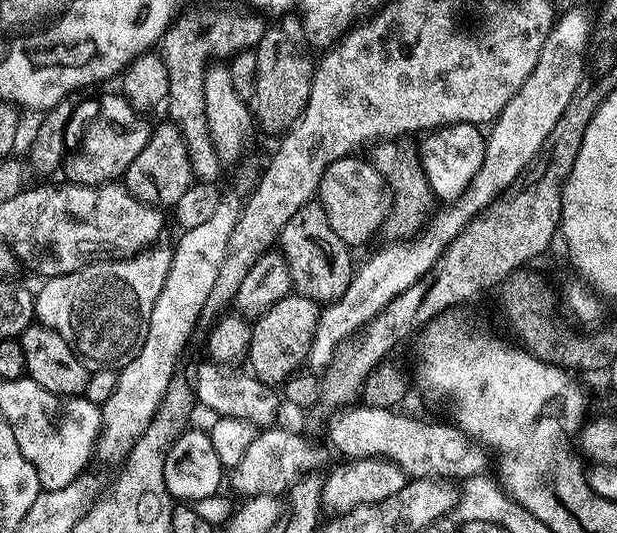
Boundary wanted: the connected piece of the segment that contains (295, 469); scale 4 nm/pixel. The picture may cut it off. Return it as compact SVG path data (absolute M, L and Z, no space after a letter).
M265 427L246 450L242 462L238 462L238 466L231 469L230 484L232 480L233 486L241 492L241 497L283 497L287 488L289 491L304 477L320 472L319 468L324 464L323 450L296 432L287 432L284 428L276 427Z

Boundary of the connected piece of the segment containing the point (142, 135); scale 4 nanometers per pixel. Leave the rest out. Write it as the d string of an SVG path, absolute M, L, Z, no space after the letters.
M123 94L104 96L100 100L100 112L104 116L112 116L112 120L96 120L84 132L84 152L77 156L69 155L63 165L67 179L74 184L106 184L116 182L123 177L125 170L142 154L153 129L148 126L141 115Z

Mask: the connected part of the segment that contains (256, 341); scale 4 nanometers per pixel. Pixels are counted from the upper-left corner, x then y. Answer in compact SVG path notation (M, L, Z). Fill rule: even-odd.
M293 294L282 298L282 302L274 302L270 310L255 317L246 357L251 375L264 384L283 385L301 367L299 364L305 363L308 352L312 349L312 339L320 321L321 311L321 305L315 300Z

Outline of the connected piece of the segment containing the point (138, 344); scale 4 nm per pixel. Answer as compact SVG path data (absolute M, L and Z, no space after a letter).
M149 246L135 256L89 262L65 276L49 276L35 293L35 319L58 330L93 369L119 370L142 350L150 314L166 282L172 262L171 247Z

